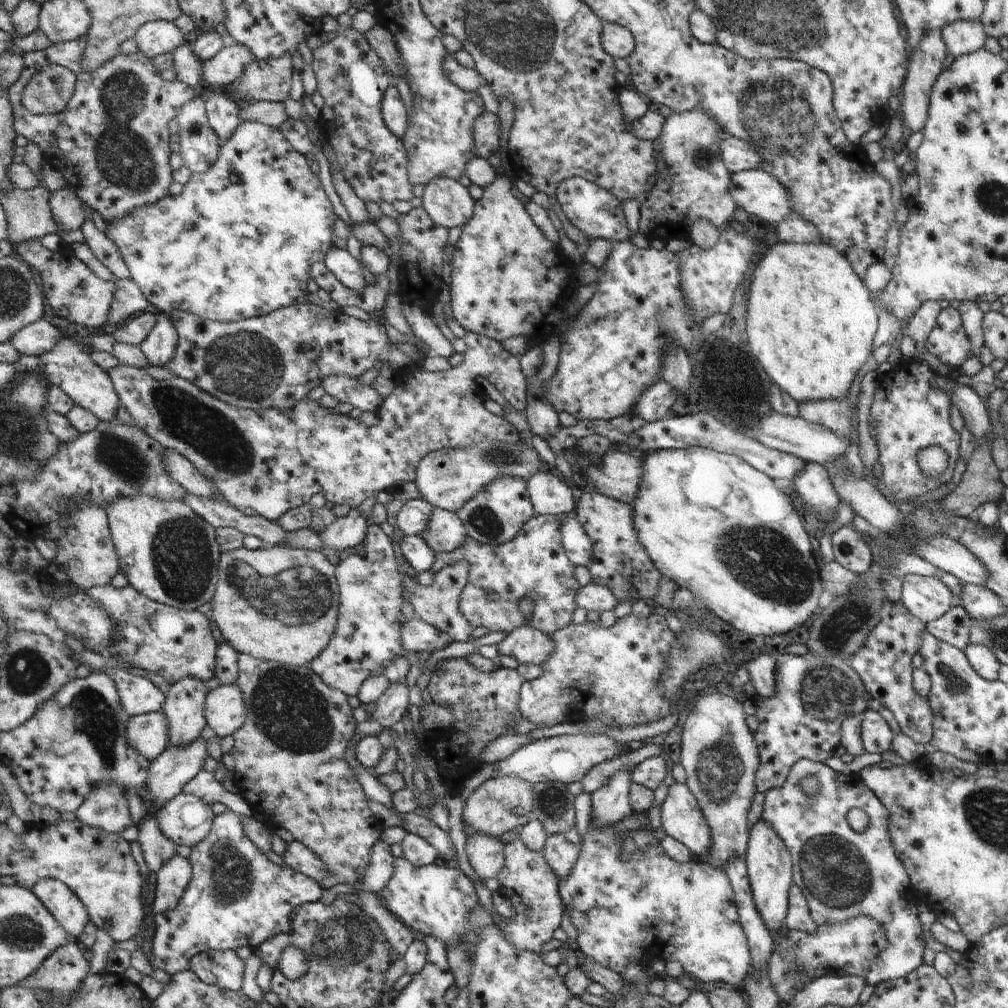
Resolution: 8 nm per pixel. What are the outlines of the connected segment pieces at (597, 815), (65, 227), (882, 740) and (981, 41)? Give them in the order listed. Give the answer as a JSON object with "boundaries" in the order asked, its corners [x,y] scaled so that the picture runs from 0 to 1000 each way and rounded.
{"boundaries":[[[[626,762],[612,764],[598,782],[586,788],[586,813],[594,819],[608,819],[626,808],[624,780],[628,774],[624,768]]],[[[64,185],[63,188],[55,190],[53,196],[53,214],[55,214],[55,220],[59,224],[61,230],[72,230],[72,228],[78,228],[86,218],[84,218],[84,206],[80,204],[82,198],[78,196],[78,192]]],[[[858,704],[854,708],[854,740],[858,746],[868,746],[868,748],[876,748],[884,744],[884,734],[886,728],[880,722],[880,718],[872,712],[870,706]]],[[[945,22],[936,26],[934,40],[938,44],[938,52],[949,60],[951,56],[965,54],[977,46],[977,32],[971,22]]]]}

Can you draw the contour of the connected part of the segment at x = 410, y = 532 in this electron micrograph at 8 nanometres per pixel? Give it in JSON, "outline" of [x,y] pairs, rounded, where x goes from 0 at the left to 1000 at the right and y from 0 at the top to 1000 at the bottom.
{"outline":[[[408,496],[404,498],[398,508],[394,510],[394,518],[396,518],[396,526],[402,532],[418,532],[426,522],[428,522],[428,512],[430,506],[434,502],[430,502],[424,496]]]}

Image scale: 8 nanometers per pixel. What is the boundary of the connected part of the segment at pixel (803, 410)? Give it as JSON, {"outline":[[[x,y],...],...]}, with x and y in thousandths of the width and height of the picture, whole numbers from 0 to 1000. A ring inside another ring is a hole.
{"outline":[[[838,395],[793,401],[793,415],[811,423],[818,423],[836,435],[842,435],[844,425],[850,423],[846,419],[846,407]]]}

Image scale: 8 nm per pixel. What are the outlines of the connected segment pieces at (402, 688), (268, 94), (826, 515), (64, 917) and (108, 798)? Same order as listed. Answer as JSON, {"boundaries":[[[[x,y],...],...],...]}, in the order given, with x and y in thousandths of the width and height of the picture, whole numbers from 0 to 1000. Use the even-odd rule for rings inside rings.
{"boundaries":[[[[388,679],[388,683],[374,696],[374,704],[368,708],[380,722],[388,722],[398,716],[402,706],[406,706],[406,685],[402,679]]],[[[283,56],[279,60],[257,60],[255,63],[249,63],[245,67],[245,73],[241,79],[223,85],[221,89],[229,93],[237,103],[239,99],[249,101],[271,101],[271,103],[283,103],[287,99],[287,89],[291,83],[291,63],[289,58]]],[[[799,460],[795,470],[789,470],[785,480],[797,500],[803,506],[809,506],[814,516],[824,516],[828,512],[832,492],[824,480],[820,464],[813,460]]],[[[45,871],[39,877],[35,877],[31,883],[51,903],[51,907],[55,907],[59,917],[63,917],[68,923],[70,929],[76,931],[84,923],[86,915],[90,915],[90,907],[86,899],[74,887],[74,883],[70,883],[68,877],[61,873]]],[[[96,780],[74,810],[86,819],[100,821],[110,827],[120,827],[134,819],[128,808],[124,784],[120,780]]]]}

